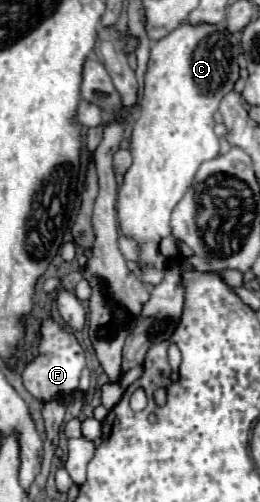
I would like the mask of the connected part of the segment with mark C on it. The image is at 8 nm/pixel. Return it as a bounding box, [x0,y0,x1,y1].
[118,22,240,270]

